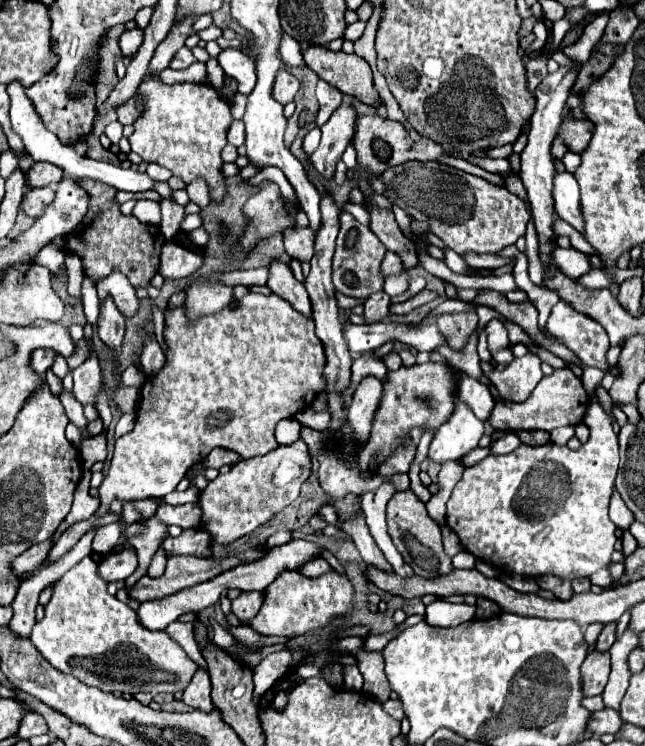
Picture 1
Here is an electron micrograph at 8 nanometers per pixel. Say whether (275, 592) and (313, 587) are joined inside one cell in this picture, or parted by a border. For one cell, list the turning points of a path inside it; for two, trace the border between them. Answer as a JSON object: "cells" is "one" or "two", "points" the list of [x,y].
{"cells":"one","points":[[314,589]]}

